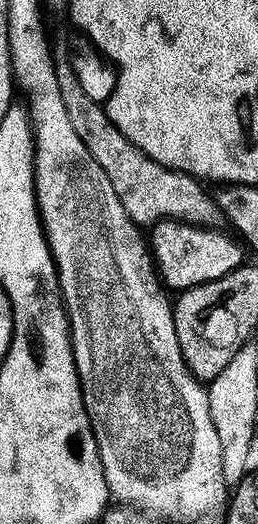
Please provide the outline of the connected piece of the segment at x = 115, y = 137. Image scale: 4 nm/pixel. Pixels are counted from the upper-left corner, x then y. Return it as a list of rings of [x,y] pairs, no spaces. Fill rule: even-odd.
[[[63,33],[52,34],[49,42],[57,87],[64,102],[65,113],[68,114],[69,125],[85,144],[89,155],[105,172],[131,222],[141,227],[149,227],[161,219],[177,219],[195,226],[216,226],[216,222],[222,220],[222,215],[214,198],[205,193],[202,188],[204,186],[194,176],[174,171],[153,161],[129,142],[108,118],[104,106],[85,95],[73,69],[73,47],[71,43],[69,45],[68,37]]]

